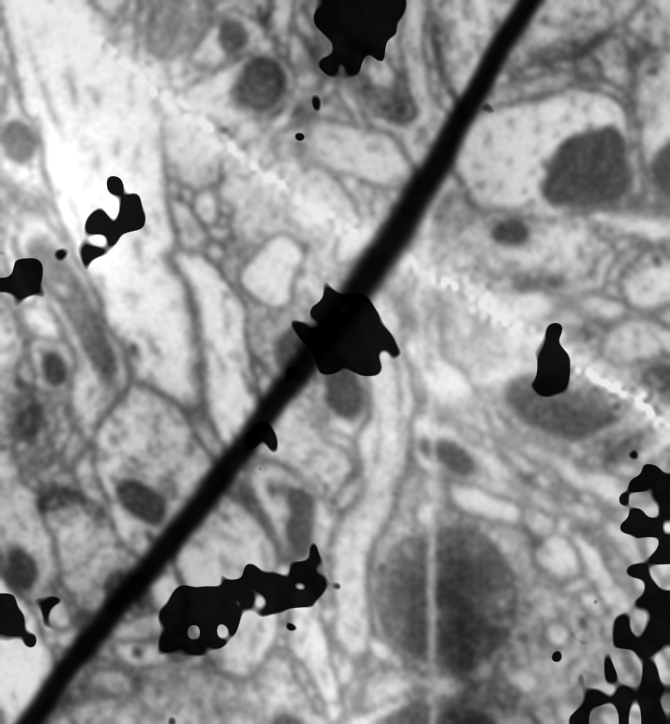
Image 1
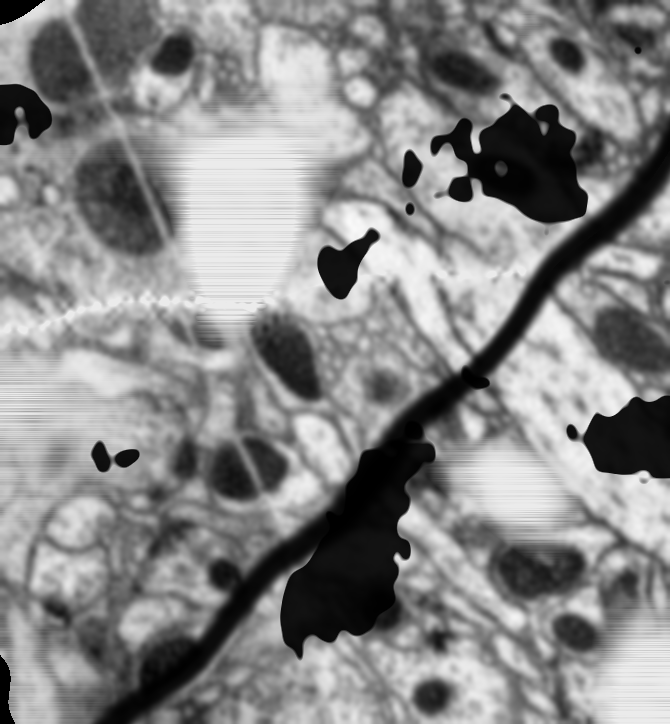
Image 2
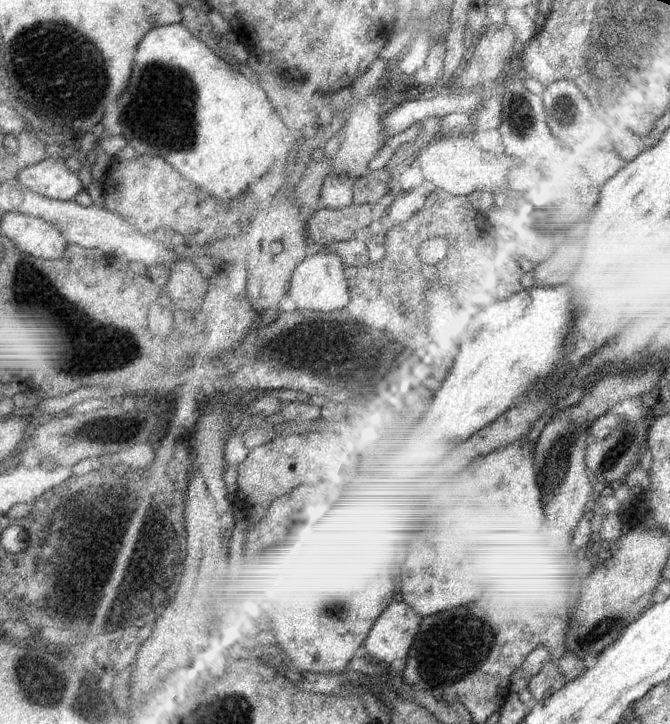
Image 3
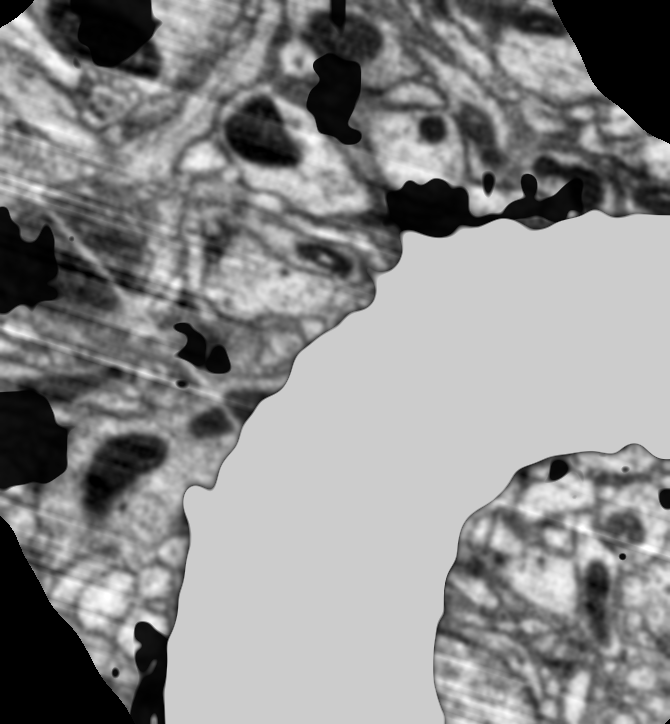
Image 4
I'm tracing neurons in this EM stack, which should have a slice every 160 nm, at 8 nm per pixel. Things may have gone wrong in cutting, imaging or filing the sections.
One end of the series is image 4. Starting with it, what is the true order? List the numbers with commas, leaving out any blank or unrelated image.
4, 3, 1, 2

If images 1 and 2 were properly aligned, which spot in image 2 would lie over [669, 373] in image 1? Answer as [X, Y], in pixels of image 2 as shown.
[25, 498]

